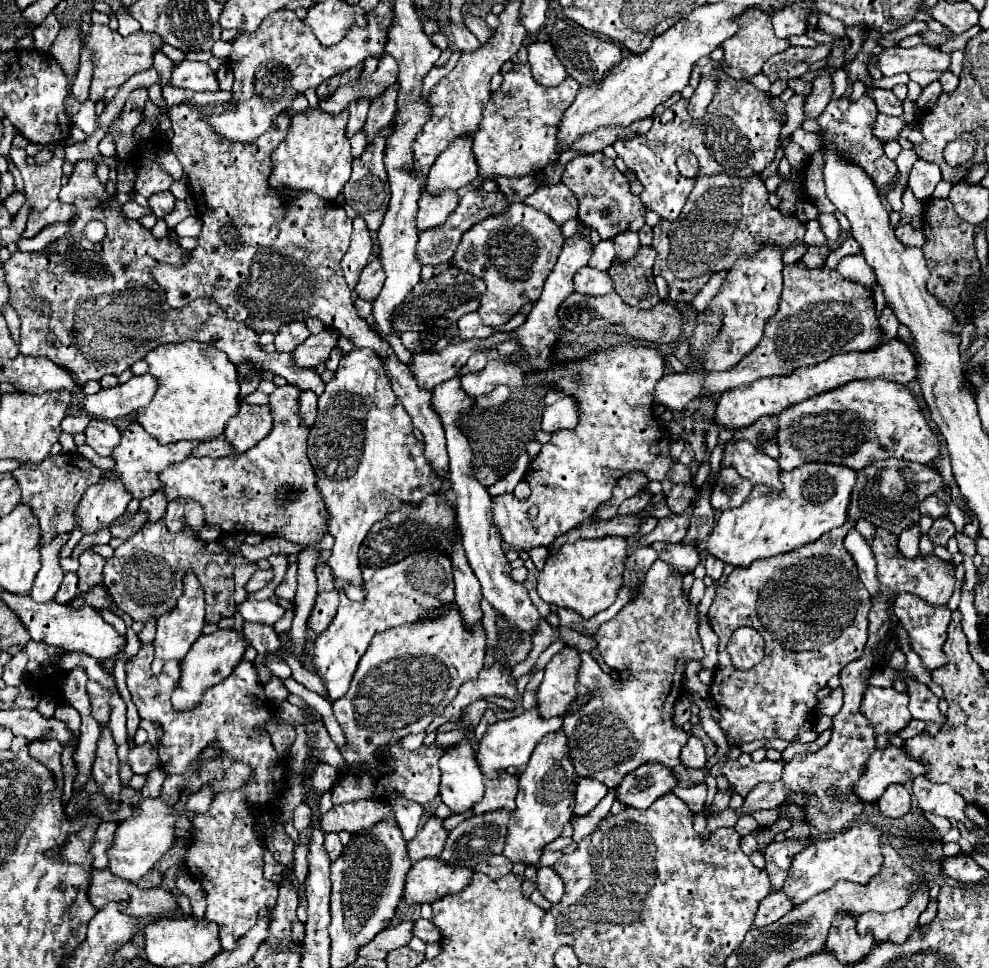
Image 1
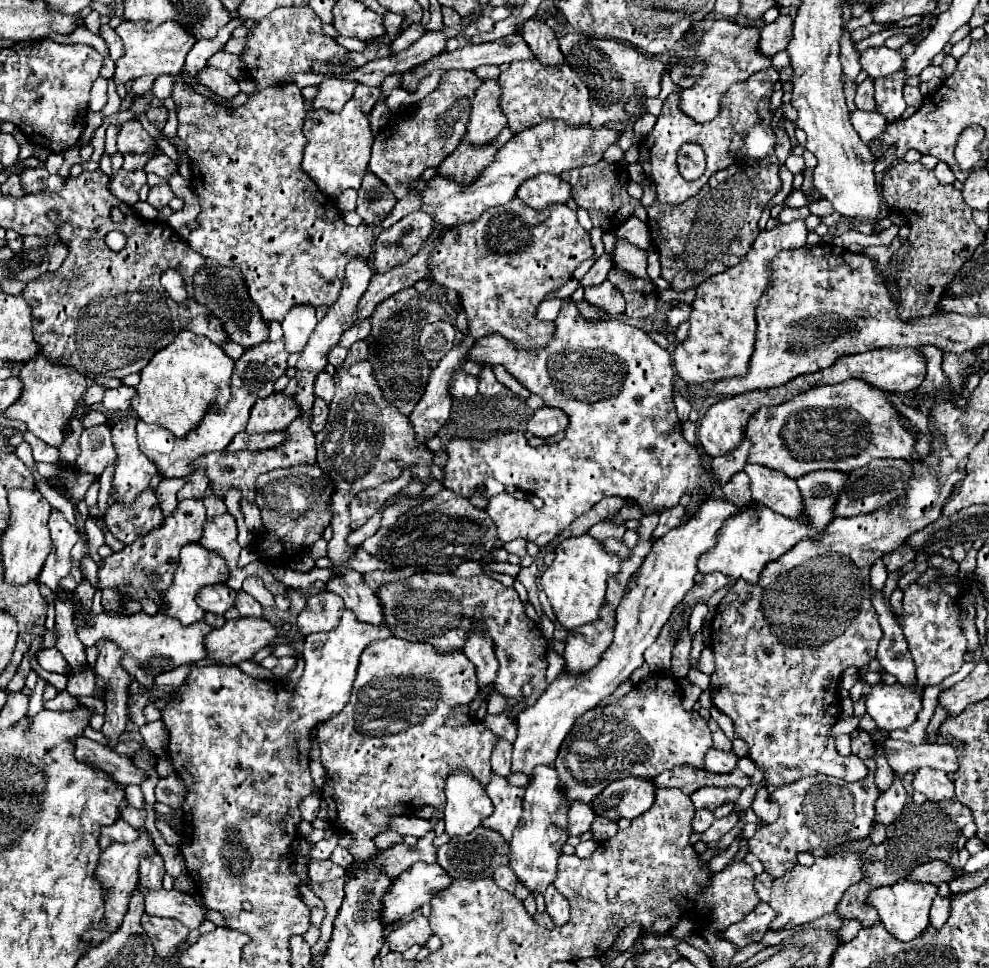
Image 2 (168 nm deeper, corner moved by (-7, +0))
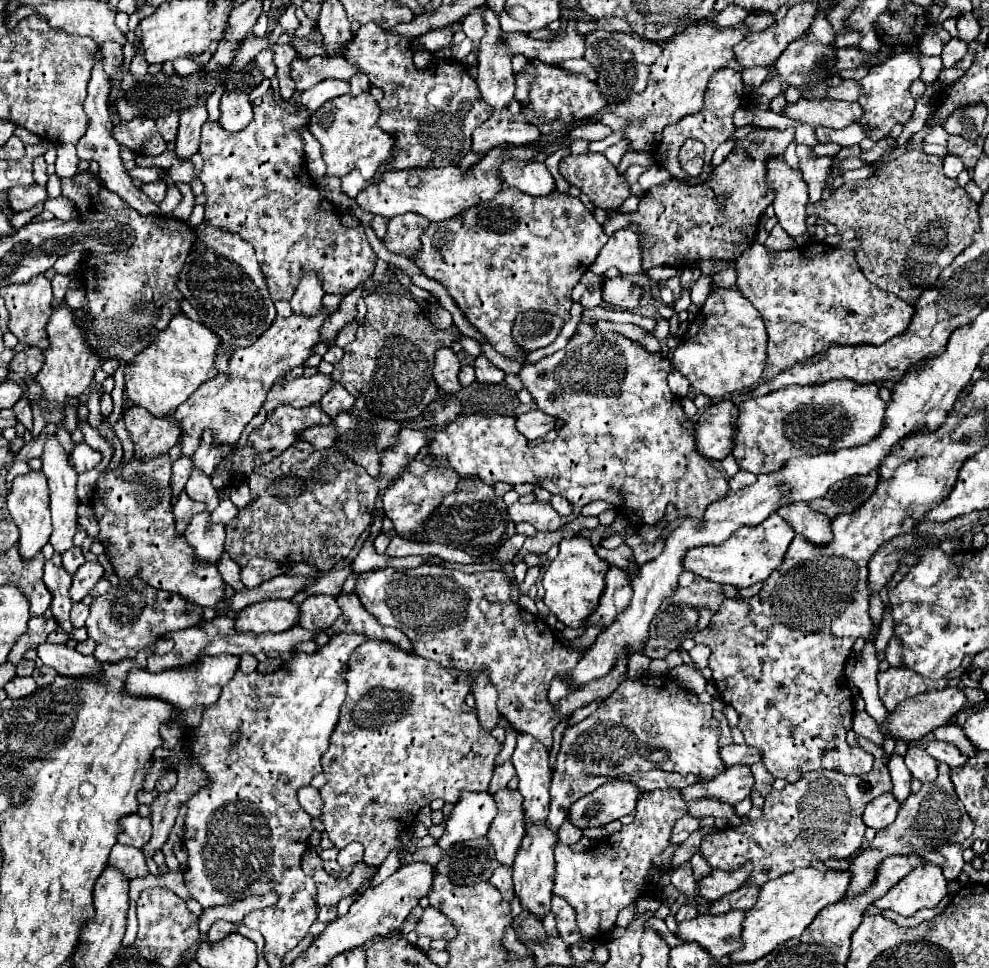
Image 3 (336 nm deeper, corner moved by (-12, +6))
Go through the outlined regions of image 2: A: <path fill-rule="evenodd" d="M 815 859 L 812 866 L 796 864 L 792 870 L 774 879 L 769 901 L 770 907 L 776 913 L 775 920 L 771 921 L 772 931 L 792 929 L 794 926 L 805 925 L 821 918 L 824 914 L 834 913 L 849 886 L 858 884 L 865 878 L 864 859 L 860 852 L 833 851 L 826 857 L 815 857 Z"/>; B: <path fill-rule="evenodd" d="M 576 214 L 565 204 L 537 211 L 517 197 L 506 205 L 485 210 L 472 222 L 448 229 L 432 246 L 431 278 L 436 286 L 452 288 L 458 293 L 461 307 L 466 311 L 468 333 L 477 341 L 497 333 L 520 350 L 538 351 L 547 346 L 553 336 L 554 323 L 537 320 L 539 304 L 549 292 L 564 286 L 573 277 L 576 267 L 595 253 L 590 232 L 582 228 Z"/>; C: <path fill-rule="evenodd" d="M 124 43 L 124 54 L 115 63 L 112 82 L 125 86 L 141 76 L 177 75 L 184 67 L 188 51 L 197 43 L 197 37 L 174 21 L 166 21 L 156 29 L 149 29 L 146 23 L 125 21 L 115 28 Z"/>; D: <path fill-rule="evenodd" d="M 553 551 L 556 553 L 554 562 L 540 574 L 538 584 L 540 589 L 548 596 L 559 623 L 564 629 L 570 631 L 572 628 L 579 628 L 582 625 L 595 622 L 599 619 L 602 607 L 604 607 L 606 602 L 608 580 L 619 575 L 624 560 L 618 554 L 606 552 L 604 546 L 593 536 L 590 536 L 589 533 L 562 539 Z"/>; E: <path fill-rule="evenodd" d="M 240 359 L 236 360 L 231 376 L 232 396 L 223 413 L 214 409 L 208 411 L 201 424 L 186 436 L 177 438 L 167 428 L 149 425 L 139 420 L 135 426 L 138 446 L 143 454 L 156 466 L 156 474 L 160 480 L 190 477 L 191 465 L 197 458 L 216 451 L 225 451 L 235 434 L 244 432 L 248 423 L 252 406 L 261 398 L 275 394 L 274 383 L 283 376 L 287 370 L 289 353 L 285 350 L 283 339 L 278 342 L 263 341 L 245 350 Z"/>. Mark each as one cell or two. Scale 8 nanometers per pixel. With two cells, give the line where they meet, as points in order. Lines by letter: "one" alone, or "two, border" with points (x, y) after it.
A: one
B: one
C: one
D: one
E: one

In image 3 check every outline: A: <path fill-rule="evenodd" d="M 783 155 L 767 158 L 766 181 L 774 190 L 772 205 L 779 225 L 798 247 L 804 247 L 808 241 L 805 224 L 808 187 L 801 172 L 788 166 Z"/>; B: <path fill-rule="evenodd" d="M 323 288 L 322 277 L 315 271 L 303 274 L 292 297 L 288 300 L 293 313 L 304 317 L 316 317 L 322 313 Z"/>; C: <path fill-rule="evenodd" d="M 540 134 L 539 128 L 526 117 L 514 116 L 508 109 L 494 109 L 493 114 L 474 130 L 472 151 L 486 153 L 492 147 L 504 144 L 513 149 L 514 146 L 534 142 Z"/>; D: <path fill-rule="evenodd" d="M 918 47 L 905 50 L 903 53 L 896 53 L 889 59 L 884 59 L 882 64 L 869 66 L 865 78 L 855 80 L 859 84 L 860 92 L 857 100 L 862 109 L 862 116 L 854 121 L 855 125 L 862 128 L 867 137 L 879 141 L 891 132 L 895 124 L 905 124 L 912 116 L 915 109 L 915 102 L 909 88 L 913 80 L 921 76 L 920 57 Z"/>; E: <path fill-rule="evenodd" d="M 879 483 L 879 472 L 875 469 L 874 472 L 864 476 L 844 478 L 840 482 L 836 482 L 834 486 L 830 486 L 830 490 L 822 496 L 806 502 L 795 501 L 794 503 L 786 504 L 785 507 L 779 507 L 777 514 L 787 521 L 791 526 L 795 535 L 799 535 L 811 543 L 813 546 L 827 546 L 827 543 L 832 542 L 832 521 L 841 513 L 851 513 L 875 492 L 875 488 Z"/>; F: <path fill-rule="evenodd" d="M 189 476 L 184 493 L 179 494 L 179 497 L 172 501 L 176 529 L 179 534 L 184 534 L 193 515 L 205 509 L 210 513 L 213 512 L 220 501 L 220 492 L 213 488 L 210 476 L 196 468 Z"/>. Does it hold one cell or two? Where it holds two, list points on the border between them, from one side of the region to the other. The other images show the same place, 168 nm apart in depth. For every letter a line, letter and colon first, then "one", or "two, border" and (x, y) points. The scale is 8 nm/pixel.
A: one
B: one
C: one
D: one
E: two, border (807, 503), (806, 505), (809, 508), (824, 513), (832, 520)
F: two, border (184, 493), (192, 499), (200, 501), (206, 508)

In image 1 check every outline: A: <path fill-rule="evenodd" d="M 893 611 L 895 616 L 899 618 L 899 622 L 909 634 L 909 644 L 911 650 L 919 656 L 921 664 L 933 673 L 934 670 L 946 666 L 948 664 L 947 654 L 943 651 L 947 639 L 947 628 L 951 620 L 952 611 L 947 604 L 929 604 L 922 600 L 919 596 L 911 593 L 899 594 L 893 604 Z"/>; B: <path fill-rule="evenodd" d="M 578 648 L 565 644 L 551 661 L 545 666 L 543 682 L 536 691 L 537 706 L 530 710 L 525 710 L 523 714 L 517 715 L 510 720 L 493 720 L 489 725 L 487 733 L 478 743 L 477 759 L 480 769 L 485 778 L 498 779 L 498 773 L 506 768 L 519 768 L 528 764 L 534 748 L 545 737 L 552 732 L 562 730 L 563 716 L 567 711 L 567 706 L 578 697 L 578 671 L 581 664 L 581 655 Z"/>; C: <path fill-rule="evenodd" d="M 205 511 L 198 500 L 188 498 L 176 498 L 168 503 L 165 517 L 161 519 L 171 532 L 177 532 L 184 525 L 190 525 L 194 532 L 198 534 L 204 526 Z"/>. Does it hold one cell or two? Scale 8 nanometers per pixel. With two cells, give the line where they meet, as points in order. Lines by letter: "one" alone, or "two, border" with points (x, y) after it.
A: one
B: two, border (537, 706), (537, 711), (546, 718), (563, 714)
C: one

